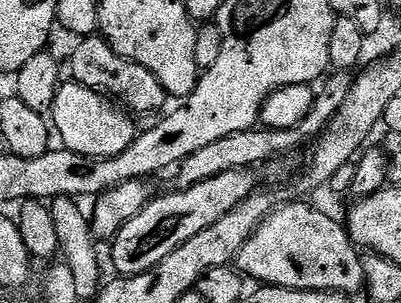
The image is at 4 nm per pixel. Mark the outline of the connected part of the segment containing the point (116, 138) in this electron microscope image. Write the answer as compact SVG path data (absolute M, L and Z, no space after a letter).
M76 83L62 84L51 110L51 125L56 136L57 133L61 136L60 144L73 153L88 157L114 157L127 151L139 132L132 119L128 112L111 103L104 93L96 93Z

